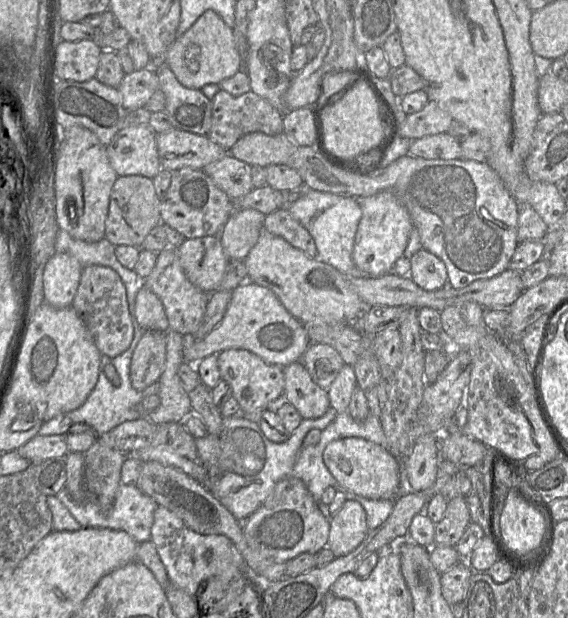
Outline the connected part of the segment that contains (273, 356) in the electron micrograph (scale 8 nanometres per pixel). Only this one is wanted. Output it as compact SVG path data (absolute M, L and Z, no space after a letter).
M245 281L232 290L232 296L221 322L205 337L195 339L192 334L183 335L184 362L198 363L203 358L218 354L226 349L245 349L264 361L285 367L293 362L300 361L310 341L302 322L293 317L280 302L275 293L264 286L251 281Z

